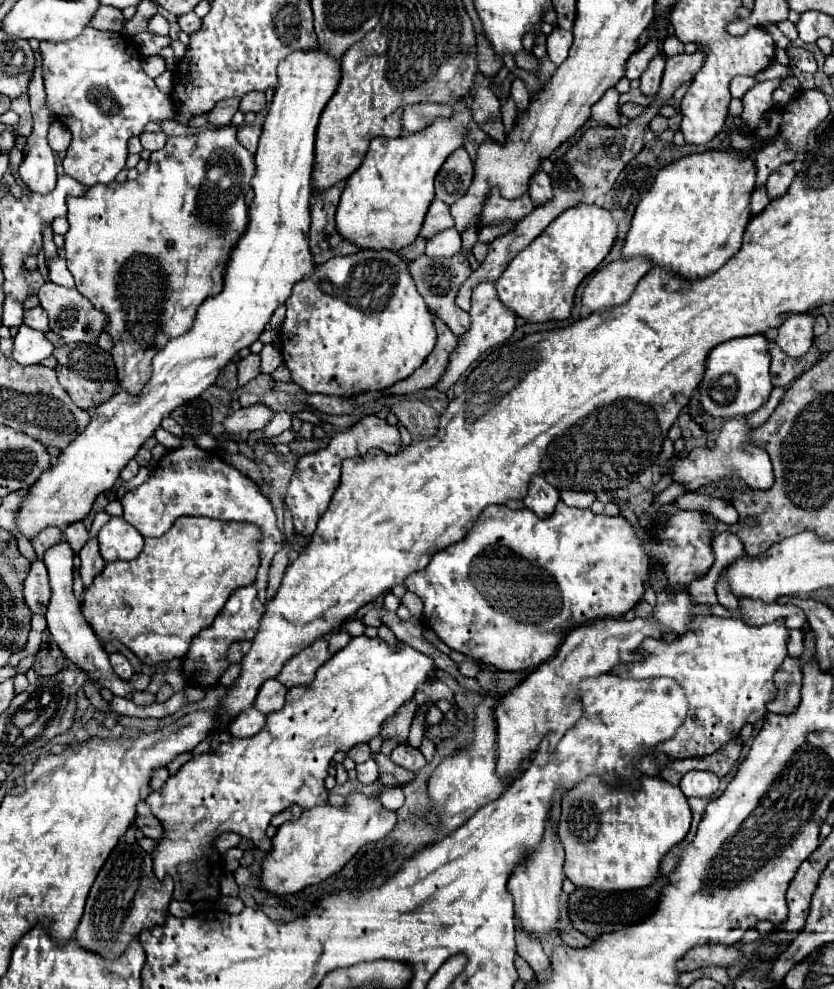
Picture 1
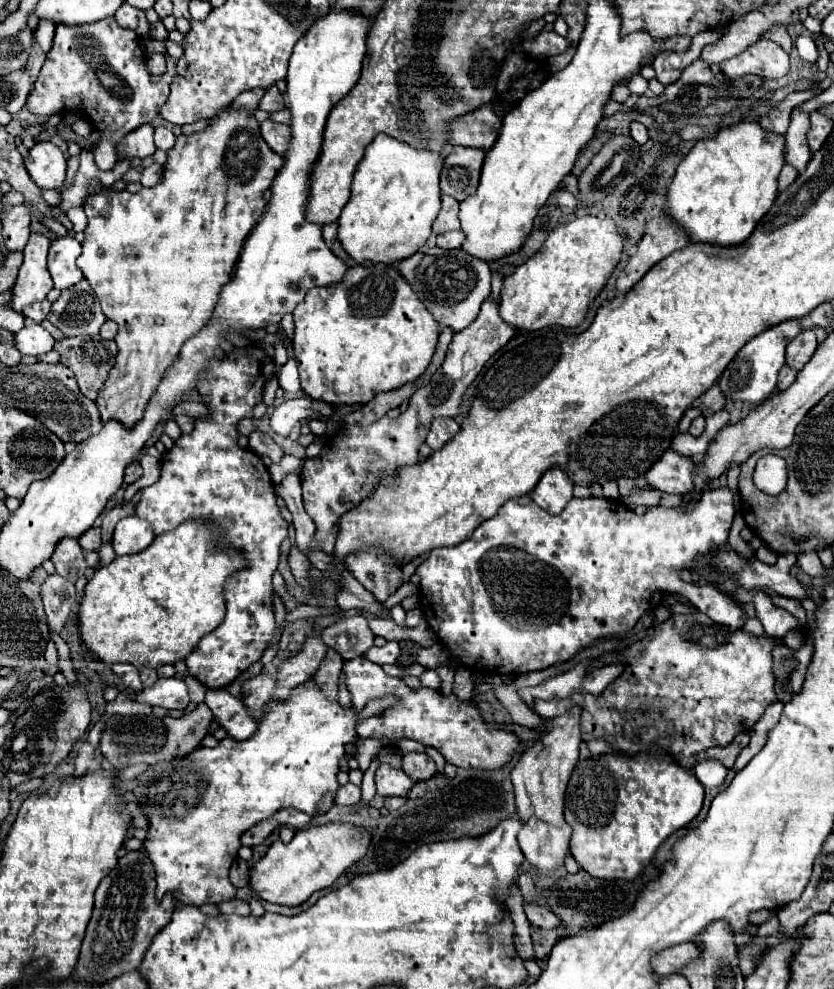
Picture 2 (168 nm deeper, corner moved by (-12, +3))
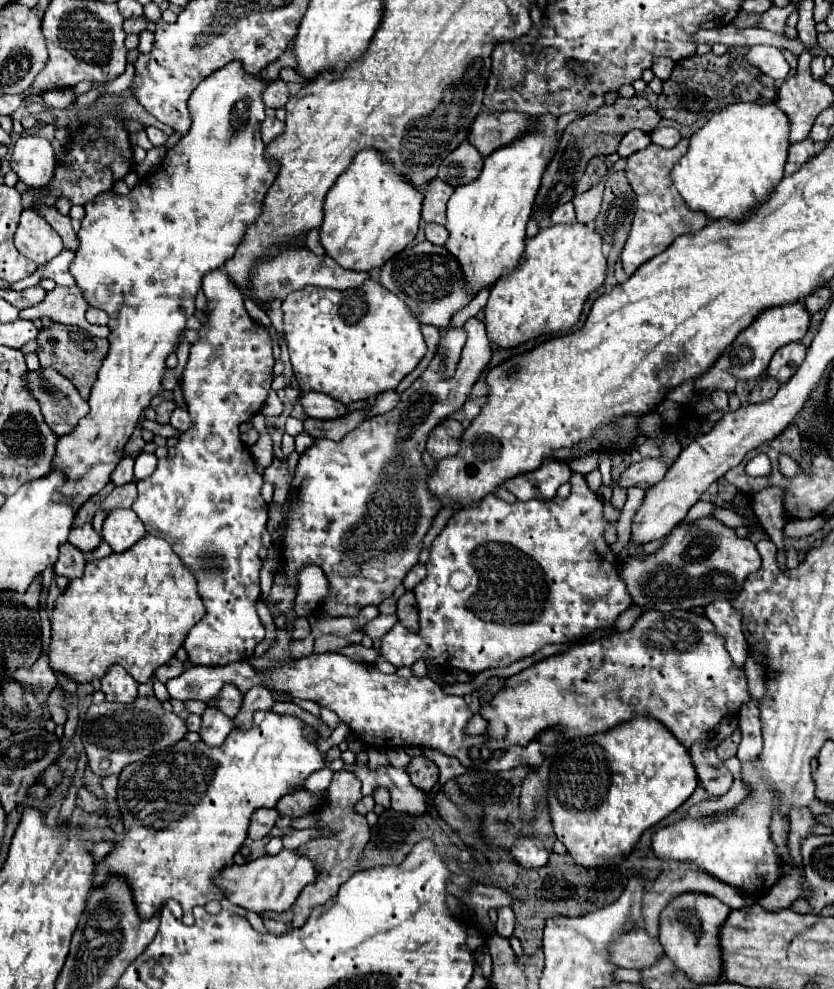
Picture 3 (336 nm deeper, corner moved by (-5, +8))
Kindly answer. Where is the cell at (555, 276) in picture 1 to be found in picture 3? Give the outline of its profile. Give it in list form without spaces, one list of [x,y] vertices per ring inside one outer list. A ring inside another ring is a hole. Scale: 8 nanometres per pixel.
[[[581,222],[549,226],[539,230],[535,238],[525,240],[525,252],[519,264],[491,288],[485,306],[485,324],[491,342],[501,348],[513,348],[539,334],[575,326],[587,296],[605,282],[607,258],[601,246],[599,232]]]

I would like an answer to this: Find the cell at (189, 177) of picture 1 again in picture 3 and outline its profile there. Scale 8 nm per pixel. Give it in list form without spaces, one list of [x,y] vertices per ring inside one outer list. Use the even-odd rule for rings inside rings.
[[[227,64],[227,66],[219,68],[219,72],[207,76],[207,80],[203,80],[195,88],[195,92],[191,94],[191,98],[187,102],[189,104],[189,114],[191,114],[191,120],[193,120],[191,128],[173,148],[167,150],[163,166],[155,174],[151,174],[149,178],[139,182],[127,196],[119,196],[113,190],[109,190],[109,192],[101,192],[93,202],[85,204],[85,218],[81,220],[81,230],[77,234],[79,248],[75,252],[75,260],[71,262],[71,274],[73,274],[75,282],[79,284],[83,296],[89,300],[89,306],[101,308],[101,310],[105,310],[109,314],[109,324],[107,326],[109,326],[111,334],[109,334],[107,340],[109,340],[111,346],[109,346],[109,354],[105,356],[103,366],[101,366],[101,370],[97,374],[97,380],[95,380],[95,384],[91,388],[91,396],[89,396],[91,412],[89,412],[89,416],[85,416],[85,420],[81,420],[71,434],[59,438],[59,444],[57,444],[57,454],[55,454],[53,468],[63,468],[63,472],[67,472],[69,478],[67,478],[67,488],[63,488],[63,496],[71,496],[75,506],[81,506],[85,500],[89,500],[89,496],[97,494],[111,480],[111,472],[115,470],[115,466],[123,458],[123,448],[125,448],[129,436],[133,434],[141,412],[145,408],[149,408],[151,400],[163,388],[163,378],[165,378],[165,372],[167,372],[165,360],[167,360],[167,356],[171,352],[175,352],[179,336],[185,330],[187,318],[191,318],[195,314],[195,296],[201,290],[203,276],[213,272],[213,270],[217,270],[217,268],[223,268],[223,264],[235,254],[235,250],[241,244],[247,228],[263,212],[263,198],[265,198],[267,190],[271,188],[271,184],[275,182],[277,172],[279,172],[279,166],[275,166],[273,162],[269,162],[265,158],[265,144],[263,144],[263,140],[259,136],[259,124],[261,124],[261,120],[265,116],[265,106],[263,106],[263,100],[261,100],[261,92],[263,92],[265,86],[267,84],[259,82],[257,76],[247,76],[243,72],[243,68],[239,68],[239,64]]]

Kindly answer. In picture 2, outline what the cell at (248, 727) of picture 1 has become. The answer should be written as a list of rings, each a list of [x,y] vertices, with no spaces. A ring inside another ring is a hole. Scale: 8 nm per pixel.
[[[214,689],[206,693],[206,705],[212,709],[220,727],[226,729],[228,737],[248,739],[256,731],[256,719],[246,713],[246,707],[232,697],[226,689]]]

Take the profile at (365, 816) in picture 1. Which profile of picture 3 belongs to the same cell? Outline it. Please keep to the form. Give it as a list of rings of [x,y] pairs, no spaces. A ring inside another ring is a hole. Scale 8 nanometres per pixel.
[[[283,848],[275,856],[263,854],[247,864],[241,864],[241,866],[233,864],[233,866],[223,868],[223,872],[217,876],[217,886],[223,888],[225,896],[233,904],[261,914],[265,910],[275,910],[275,912],[289,910],[295,904],[295,900],[299,898],[301,890],[315,878],[317,878],[317,868],[311,858],[307,858],[303,854],[299,856],[297,850]]]

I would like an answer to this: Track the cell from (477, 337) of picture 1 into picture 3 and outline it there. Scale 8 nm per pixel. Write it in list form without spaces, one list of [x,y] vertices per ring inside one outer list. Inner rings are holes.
[[[477,316],[469,318],[463,330],[467,334],[467,342],[451,378],[445,378],[445,350],[439,348],[427,370],[413,382],[413,386],[409,386],[409,390],[401,394],[401,402],[391,412],[365,420],[339,442],[319,438],[301,454],[291,488],[293,516],[287,522],[287,552],[283,550],[281,558],[291,584],[297,584],[295,572],[305,564],[317,564],[325,572],[331,584],[331,594],[321,602],[321,608],[331,612],[331,616],[351,616],[367,604],[379,606],[385,598],[393,596],[393,590],[401,586],[407,572],[417,564],[423,548],[423,536],[441,508],[437,500],[431,500],[425,486],[427,468],[421,462],[425,440],[439,420],[463,408],[471,386],[491,360],[491,340],[487,336],[485,322]]]

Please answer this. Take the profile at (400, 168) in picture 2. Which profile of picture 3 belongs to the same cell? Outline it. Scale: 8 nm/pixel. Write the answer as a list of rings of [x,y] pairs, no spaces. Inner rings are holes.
[[[361,150],[325,198],[325,218],[319,228],[321,244],[343,268],[371,272],[399,254],[417,236],[421,204],[423,192],[397,172],[381,150]]]

